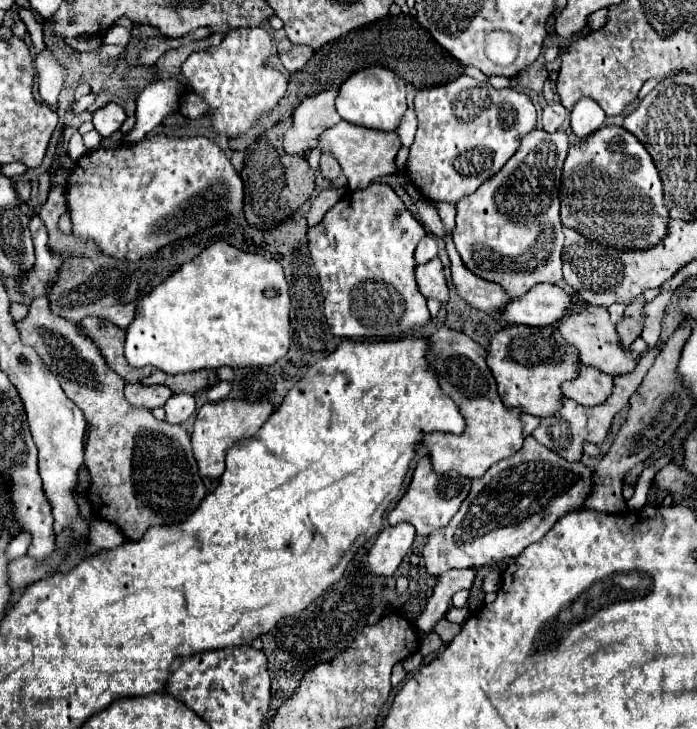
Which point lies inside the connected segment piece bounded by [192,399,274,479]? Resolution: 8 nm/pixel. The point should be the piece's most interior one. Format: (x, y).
(218, 426)

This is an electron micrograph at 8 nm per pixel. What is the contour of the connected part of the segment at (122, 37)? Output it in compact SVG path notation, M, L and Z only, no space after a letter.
M110 27L104 35L102 35L102 41L104 43L116 43L116 45L128 45L132 37L132 31L126 29L126 27Z

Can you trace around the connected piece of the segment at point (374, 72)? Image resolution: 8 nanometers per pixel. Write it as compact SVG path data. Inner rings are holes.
M386 67L360 69L340 85L336 111L348 123L378 131L394 131L406 111L406 83Z

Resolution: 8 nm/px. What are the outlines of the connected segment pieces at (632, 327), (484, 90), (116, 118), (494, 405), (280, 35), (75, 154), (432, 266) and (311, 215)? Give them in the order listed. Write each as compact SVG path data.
M642 299L640 301L632 301L626 307L624 317L616 323L616 331L620 335L620 343L622 343L624 349L628 349L632 345L632 341L636 337L640 337L640 333L642 333L642 327L644 327L642 309L644 309L644 305L646 305L646 301L642 301Z
M472 77L420 89L414 97L418 131L410 147L408 177L432 201L458 203L496 175L518 151L526 133L536 127L536 109L528 95L514 89L494 89Z
M108 103L106 107L98 109L94 115L92 115L92 123L94 123L94 129L100 133L100 137L110 137L114 131L120 129L120 125L124 123L126 119L126 113L124 109L118 105L118 103Z
M446 327L438 329L430 339L434 345L434 357L430 357L430 361L434 363L440 387L458 403L466 419L466 429L462 435L430 433L424 437L424 447L430 451L430 461L436 473L458 471L470 479L482 477L494 463L514 455L520 449L524 441L522 409L504 407L496 391L496 381L486 365L486 349L482 345L472 341L468 335Z
M280 29L274 33L274 41L276 41L276 47L278 47L278 57L282 61L282 65L294 73L294 71L300 71L312 57L312 49L306 47L306 45L294 45L288 41L286 33Z
M74 133L72 139L70 139L70 143L68 143L68 157L78 163L84 155L86 155L86 147L82 143L82 135L80 133Z
M438 257L416 267L416 281L424 297L434 297L442 303L448 301L448 285L446 285L444 269Z
M338 187L338 189L326 189L326 191L320 191L318 197L314 199L310 211L308 211L308 225L314 227L316 223L320 223L320 219L324 217L324 213L336 205L336 201L344 195L346 187Z

